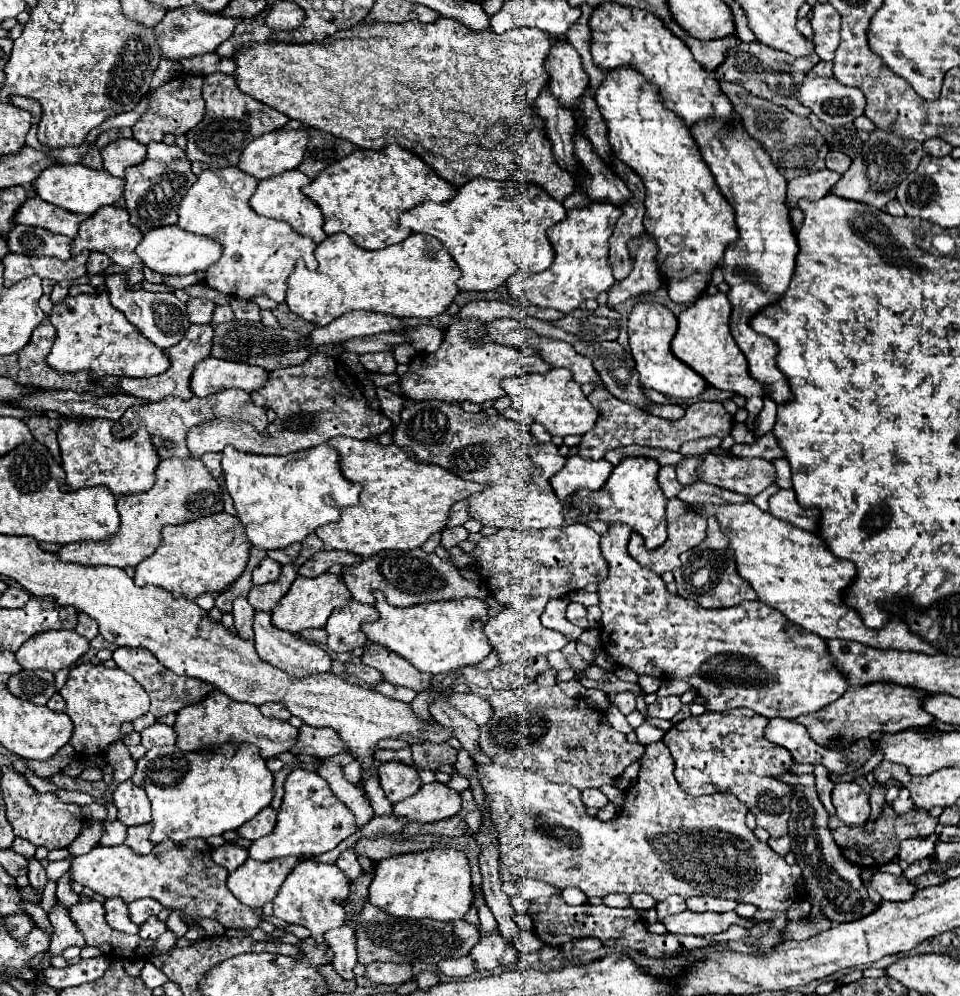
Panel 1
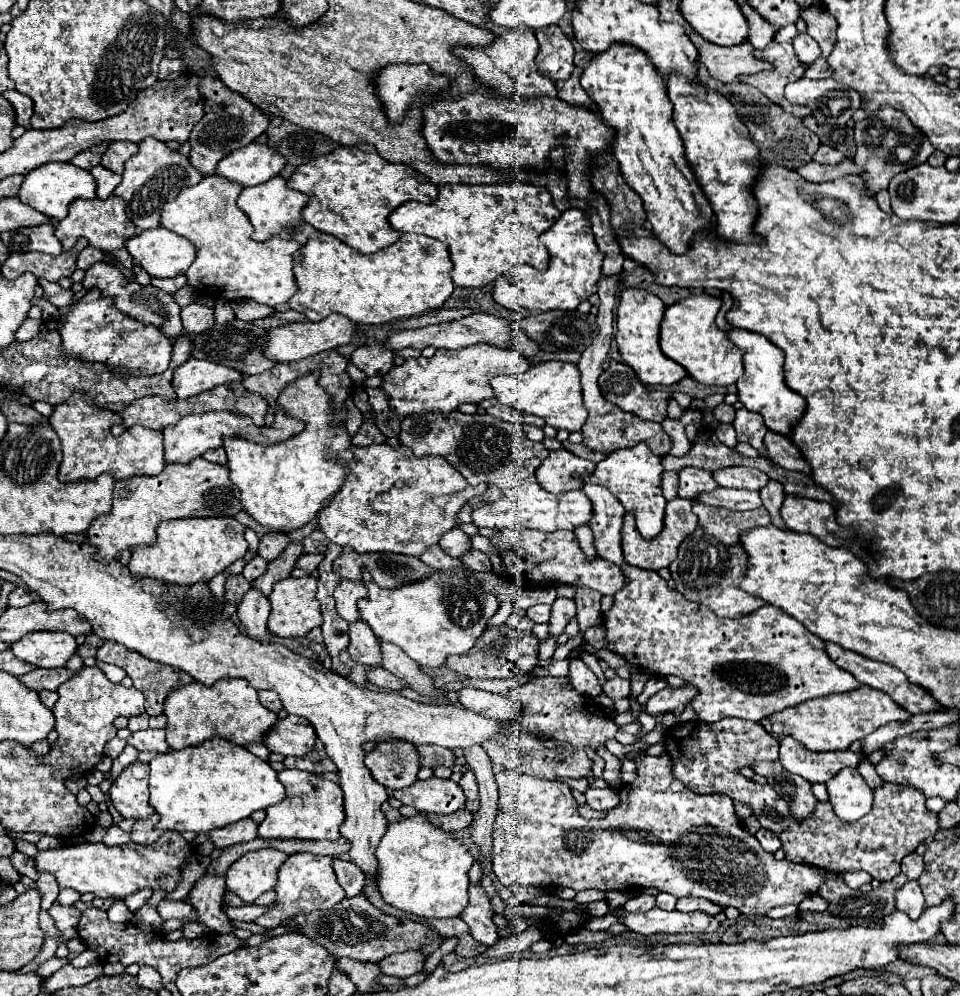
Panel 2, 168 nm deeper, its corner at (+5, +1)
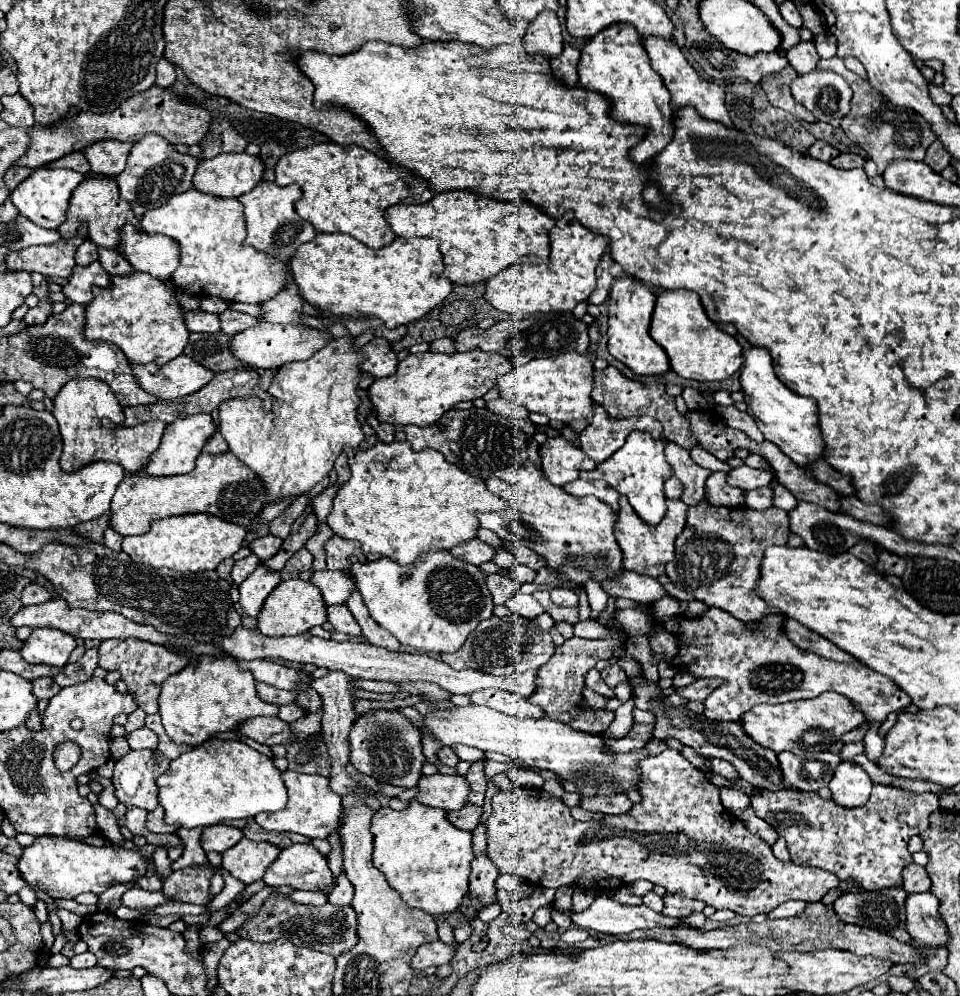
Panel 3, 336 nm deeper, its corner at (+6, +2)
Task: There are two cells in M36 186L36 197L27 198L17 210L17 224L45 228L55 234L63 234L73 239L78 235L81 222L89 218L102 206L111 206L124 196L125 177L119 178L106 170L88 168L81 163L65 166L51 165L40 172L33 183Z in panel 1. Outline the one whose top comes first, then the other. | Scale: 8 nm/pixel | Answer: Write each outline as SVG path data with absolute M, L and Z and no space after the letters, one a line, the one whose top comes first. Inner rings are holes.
M81 163L65 166L52 164L40 172L38 179L33 184L36 186L38 198L45 202L51 202L54 206L76 215L91 215L102 206L111 206L123 198L126 179L125 177L114 177L103 169L88 168Z
M38 195L27 198L15 215L17 224L45 228L71 239L76 238L81 222L88 218L89 214L73 214L51 202L45 202Z

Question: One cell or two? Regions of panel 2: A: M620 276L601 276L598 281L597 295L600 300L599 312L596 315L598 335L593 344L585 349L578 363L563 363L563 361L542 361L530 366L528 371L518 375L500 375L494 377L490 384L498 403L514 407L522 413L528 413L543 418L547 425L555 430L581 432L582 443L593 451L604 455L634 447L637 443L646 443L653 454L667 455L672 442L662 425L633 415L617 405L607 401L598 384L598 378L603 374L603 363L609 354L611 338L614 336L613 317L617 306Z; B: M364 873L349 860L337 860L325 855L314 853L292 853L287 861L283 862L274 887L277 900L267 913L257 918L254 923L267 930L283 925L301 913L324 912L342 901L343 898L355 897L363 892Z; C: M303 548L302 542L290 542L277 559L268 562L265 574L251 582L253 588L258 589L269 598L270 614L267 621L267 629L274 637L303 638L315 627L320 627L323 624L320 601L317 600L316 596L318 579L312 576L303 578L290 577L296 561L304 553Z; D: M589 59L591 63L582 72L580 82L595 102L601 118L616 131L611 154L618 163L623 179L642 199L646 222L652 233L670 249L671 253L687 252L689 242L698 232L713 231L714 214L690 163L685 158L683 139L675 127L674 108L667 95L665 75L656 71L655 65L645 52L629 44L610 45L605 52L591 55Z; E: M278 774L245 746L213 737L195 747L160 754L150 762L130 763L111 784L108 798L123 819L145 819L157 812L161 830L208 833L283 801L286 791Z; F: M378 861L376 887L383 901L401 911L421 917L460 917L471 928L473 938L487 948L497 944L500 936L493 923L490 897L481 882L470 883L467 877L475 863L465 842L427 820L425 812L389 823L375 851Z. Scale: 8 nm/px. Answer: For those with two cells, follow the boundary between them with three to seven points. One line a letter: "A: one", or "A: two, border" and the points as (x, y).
A: two, border (576, 364), (579, 371), (583, 406), (587, 411), (585, 422), (580, 429), (581, 431)
B: two, border (335, 859), (332, 864), (334, 875), (336, 881), (344, 890), (345, 896)
C: two, border (289, 576), (277, 581), (272, 586), (269, 595)
D: one
E: two, border (149, 762), (147, 781), (149, 803), (156, 811)
F: two, border (470, 883), (467, 887), (468, 903), (458, 916)

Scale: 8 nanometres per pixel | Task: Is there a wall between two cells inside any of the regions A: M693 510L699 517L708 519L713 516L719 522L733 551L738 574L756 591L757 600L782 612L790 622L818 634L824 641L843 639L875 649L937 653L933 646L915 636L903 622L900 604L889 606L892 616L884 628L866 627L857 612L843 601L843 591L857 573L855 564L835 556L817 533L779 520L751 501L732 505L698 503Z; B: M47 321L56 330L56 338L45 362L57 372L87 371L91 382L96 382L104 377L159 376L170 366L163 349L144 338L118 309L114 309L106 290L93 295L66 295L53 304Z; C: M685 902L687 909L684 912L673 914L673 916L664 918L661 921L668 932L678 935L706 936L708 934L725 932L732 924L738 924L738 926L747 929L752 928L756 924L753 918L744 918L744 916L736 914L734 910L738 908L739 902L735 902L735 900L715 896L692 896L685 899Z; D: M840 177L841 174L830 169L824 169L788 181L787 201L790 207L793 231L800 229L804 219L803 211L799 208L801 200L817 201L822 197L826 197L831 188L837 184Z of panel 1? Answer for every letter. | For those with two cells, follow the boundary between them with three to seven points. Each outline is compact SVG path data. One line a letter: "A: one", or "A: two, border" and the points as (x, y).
A: one
B: one
C: two, border (687, 909), (689, 908), (692, 911), (733, 911)
D: one

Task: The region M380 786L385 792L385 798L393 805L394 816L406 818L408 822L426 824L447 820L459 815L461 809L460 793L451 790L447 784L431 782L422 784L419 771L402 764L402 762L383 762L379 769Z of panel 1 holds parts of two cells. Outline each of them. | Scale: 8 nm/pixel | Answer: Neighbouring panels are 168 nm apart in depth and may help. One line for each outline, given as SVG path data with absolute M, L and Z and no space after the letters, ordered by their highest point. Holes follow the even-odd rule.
M383 762L379 769L380 786L392 805L416 794L422 781L419 771L402 762Z
M436 781L422 784L416 794L393 805L394 816L418 824L453 818L459 815L460 809L460 793Z

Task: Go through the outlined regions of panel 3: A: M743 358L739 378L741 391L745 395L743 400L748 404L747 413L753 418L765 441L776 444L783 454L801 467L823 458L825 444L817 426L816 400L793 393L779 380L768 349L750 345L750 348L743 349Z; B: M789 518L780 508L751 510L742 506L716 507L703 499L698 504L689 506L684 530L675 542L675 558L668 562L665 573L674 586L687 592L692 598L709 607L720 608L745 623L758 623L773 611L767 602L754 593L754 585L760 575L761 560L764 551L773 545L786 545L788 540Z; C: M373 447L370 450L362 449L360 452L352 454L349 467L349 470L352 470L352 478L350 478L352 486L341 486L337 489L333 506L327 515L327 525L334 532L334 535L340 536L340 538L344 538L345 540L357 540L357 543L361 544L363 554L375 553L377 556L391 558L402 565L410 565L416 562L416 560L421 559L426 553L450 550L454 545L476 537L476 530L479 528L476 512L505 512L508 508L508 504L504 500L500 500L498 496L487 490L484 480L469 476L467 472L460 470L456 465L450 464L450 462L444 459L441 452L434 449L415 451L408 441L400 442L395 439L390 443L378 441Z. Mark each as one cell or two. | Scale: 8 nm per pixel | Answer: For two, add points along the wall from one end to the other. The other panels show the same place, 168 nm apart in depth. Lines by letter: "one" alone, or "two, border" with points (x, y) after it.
A: one
B: one
C: one

